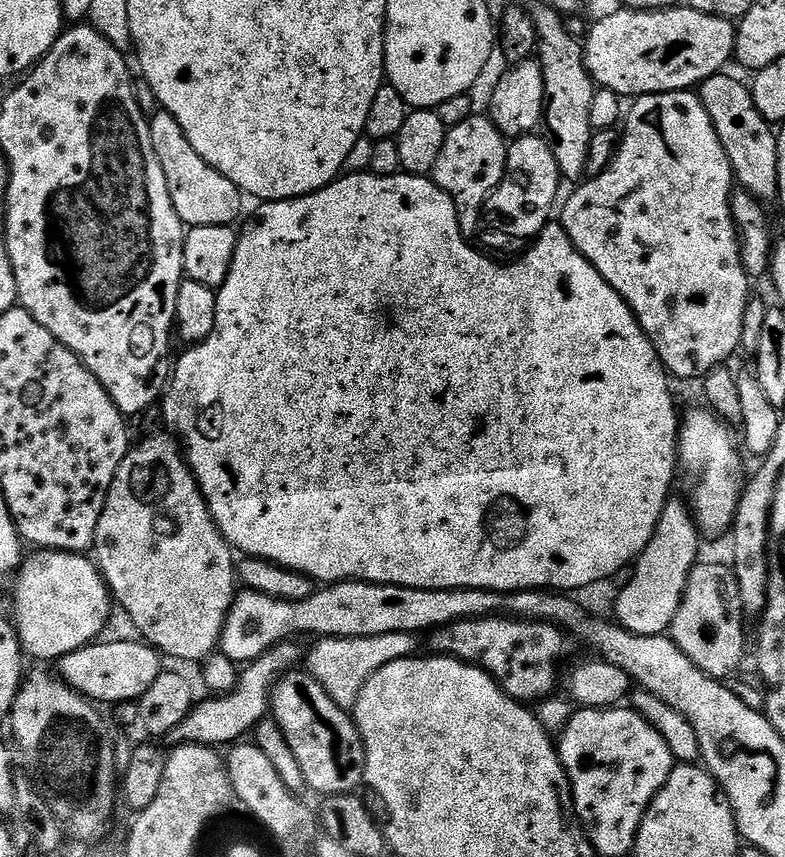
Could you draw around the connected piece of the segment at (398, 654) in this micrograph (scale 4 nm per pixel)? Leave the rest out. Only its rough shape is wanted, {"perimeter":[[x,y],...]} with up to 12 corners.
{"perimeter":[[410,632],[315,641],[310,674],[355,709],[382,666],[417,655]]}

